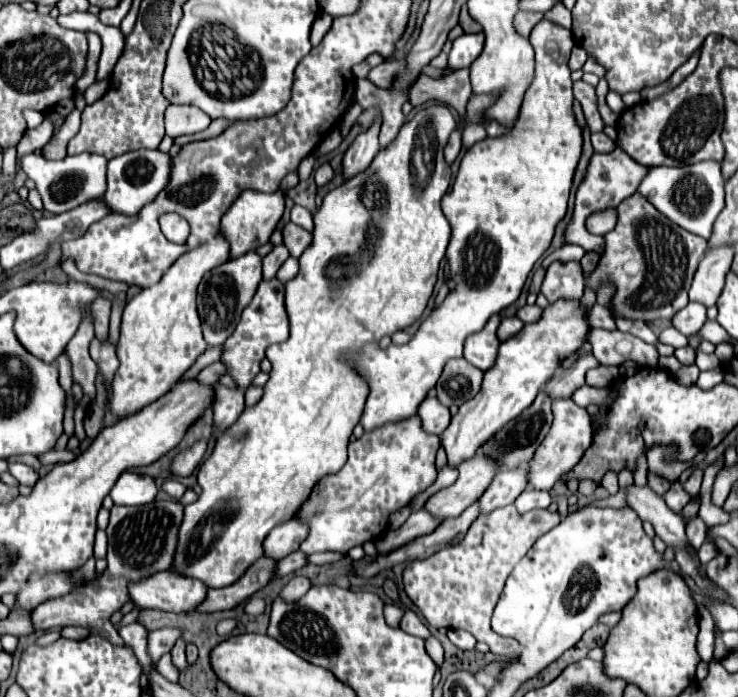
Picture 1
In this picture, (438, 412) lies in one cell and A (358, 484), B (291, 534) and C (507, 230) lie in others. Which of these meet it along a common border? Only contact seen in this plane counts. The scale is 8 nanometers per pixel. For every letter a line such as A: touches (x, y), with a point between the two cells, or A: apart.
A: touches (424, 429)
B: apart
C: touches (420, 403)

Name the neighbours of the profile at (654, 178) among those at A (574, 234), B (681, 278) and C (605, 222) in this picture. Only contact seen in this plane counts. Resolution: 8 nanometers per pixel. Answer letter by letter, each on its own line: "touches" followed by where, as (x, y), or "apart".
A: touches (642, 179)
B: touches (669, 218)
C: apart

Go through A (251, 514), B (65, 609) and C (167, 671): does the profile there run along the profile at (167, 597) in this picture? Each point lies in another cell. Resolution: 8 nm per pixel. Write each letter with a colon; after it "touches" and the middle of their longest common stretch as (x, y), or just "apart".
A: touches (190, 577)
B: touches (142, 579)
C: apart

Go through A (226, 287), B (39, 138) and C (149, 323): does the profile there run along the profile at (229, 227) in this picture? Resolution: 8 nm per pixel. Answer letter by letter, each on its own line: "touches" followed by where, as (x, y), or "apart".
A: touches (242, 255)
B: apart
C: touches (226, 242)

